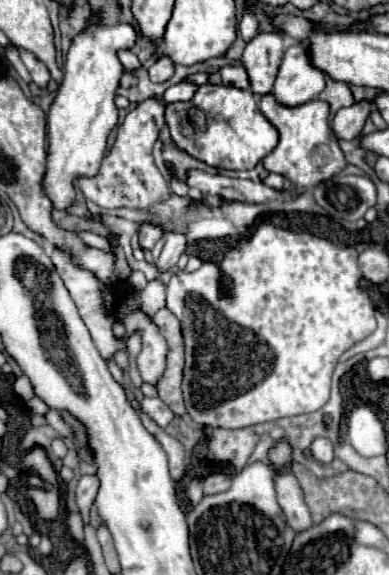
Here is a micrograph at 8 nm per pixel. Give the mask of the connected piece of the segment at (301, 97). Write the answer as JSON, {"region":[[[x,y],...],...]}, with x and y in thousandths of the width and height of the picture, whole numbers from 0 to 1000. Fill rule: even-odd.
{"region":[[[766,75],[730,89],[699,165],[730,186],[766,186],[817,169],[833,148],[833,127],[802,117],[787,82]]]}

